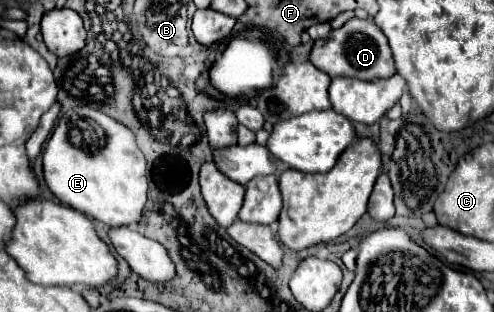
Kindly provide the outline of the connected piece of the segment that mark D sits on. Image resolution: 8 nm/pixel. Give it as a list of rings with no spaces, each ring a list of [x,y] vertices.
[[[357,17],[349,19],[341,29],[331,31],[327,39],[315,41],[309,61],[325,71],[329,77],[355,77],[363,81],[373,81],[389,79],[391,75],[395,75],[395,61],[385,33],[373,21]]]

